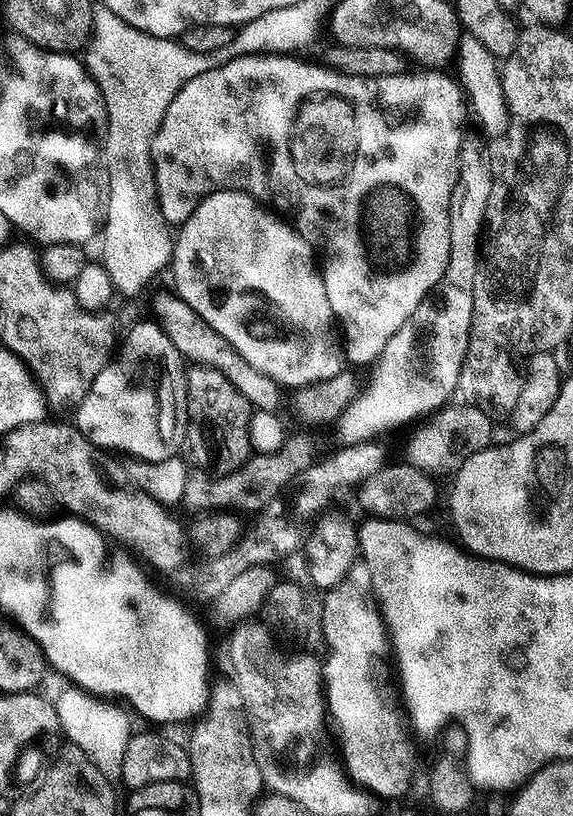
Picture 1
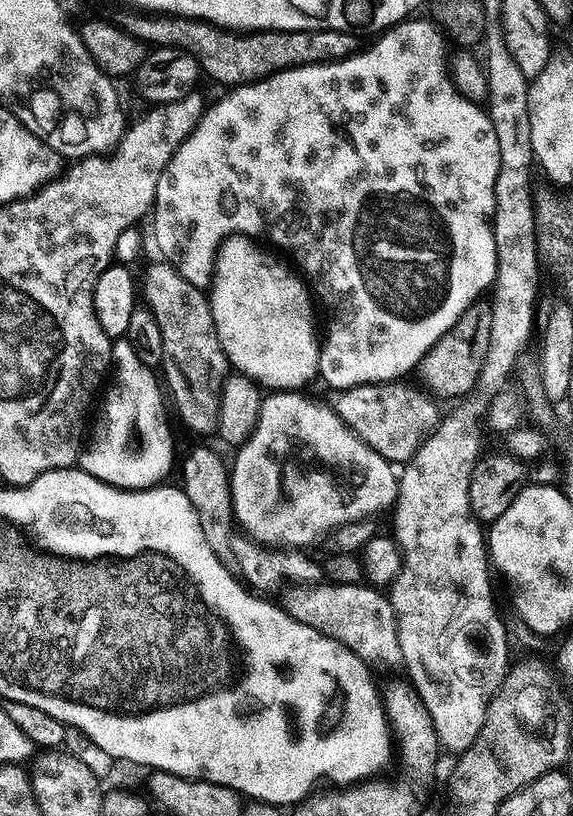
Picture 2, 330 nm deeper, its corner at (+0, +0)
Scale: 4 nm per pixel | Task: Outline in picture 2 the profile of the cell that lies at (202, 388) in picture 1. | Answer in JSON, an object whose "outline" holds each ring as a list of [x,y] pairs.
{"outline":[[[167,262],[152,264],[142,276],[142,300],[147,311],[152,312],[154,321],[162,334],[162,380],[166,385],[167,395],[176,403],[176,412],[180,420],[192,432],[211,433],[216,427],[218,410],[220,409],[220,391],[224,385],[224,377],[229,375],[228,355],[222,350],[222,342],[218,342],[218,334],[212,317],[212,306],[209,297],[201,289],[196,288],[178,270]]]}

